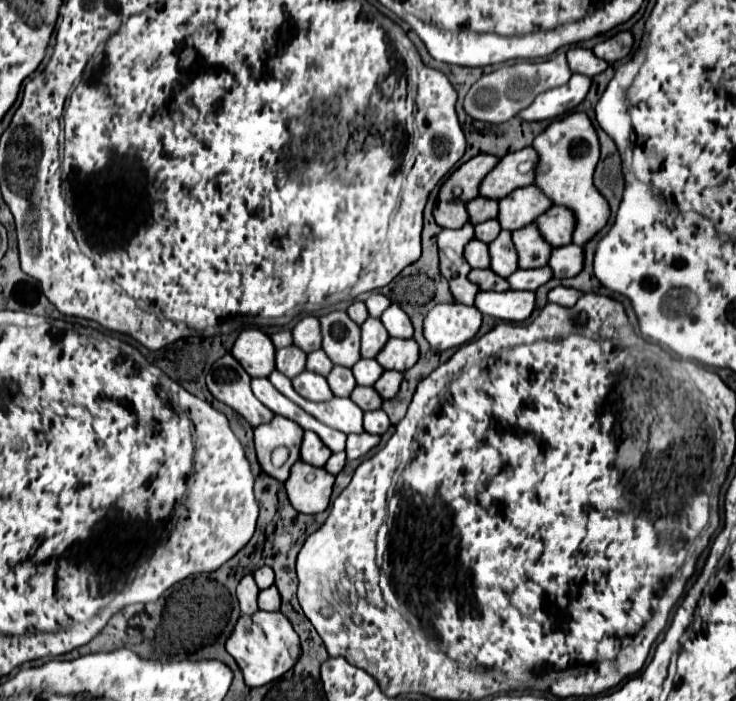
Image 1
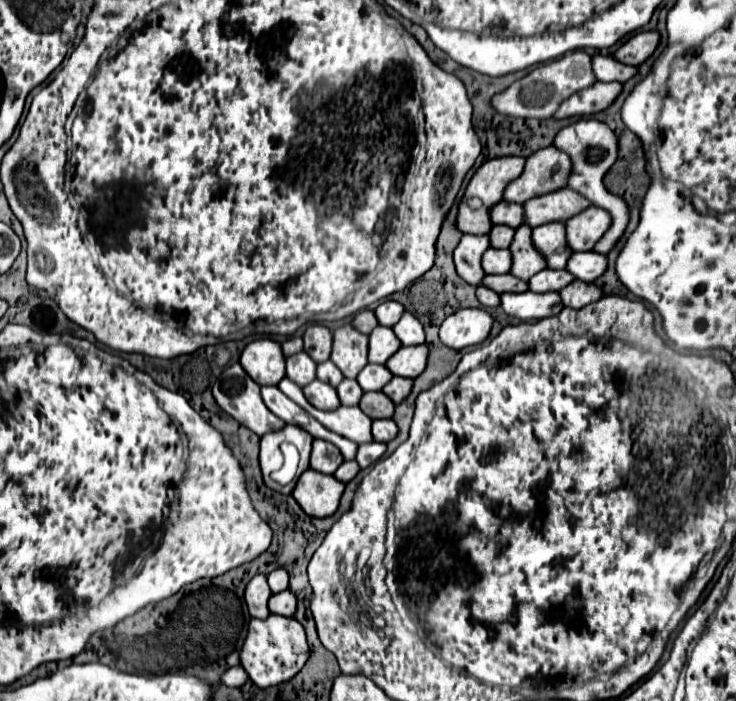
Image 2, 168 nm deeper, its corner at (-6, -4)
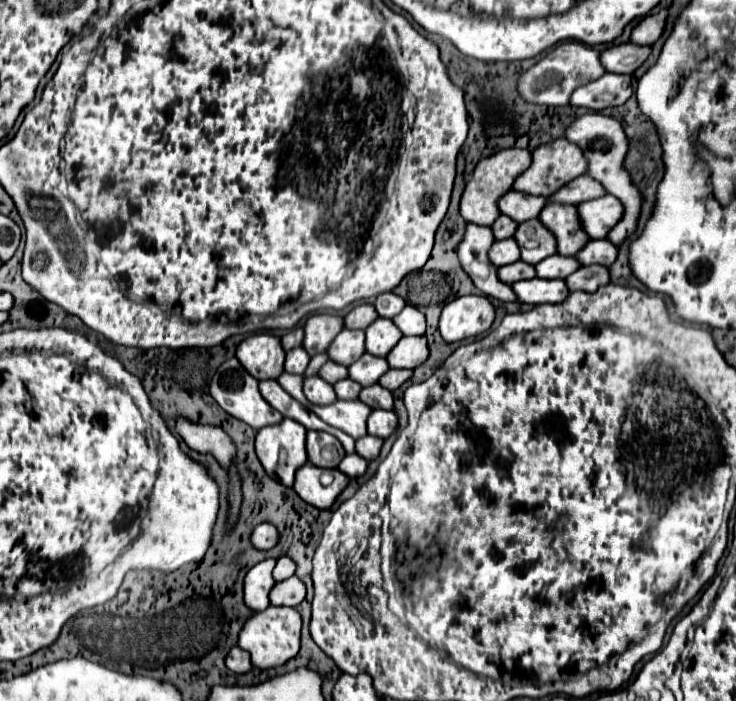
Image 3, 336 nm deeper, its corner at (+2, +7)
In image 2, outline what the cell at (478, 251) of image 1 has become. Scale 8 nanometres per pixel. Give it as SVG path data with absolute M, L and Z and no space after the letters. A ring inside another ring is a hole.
M487 249L483 255L483 269L487 275L501 275L509 273L513 265L509 249Z

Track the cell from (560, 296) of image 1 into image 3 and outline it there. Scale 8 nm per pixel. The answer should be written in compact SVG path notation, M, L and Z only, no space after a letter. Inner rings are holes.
M593 264L593 266L581 266L577 272L565 278L569 292L575 290L585 290L585 292L595 292L599 286L609 284L609 270L605 266Z

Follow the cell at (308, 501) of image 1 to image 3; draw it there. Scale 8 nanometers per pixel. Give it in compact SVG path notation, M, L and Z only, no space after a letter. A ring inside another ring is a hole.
M303 464L297 474L295 474L295 484L293 484L293 490L301 496L301 500L305 500L307 504L315 506L315 508L331 508L335 498L339 496L339 492L347 486L349 478L343 474L343 472L337 472L337 470L323 470L323 468L317 468L313 464ZM323 472L329 472L333 476L333 482L329 486L323 486L319 482L321 474Z

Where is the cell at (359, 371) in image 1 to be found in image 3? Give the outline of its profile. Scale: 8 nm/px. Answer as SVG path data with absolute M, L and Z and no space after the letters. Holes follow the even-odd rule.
M363 354L357 362L349 366L349 378L359 382L361 386L375 384L385 372L389 370L389 364L385 358L377 358L373 354Z

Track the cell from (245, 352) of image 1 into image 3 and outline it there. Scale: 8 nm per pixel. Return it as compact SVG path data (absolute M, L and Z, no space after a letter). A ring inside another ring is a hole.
M251 334L237 346L237 360L257 380L277 378L283 372L285 350L273 334Z

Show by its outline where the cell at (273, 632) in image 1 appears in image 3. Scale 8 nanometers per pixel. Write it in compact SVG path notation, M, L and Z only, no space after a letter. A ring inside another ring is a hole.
M269 606L263 612L257 612L247 618L239 634L239 646L251 654L251 664L255 668L267 670L267 668L283 666L299 652L299 630L301 630L301 616L295 608Z

